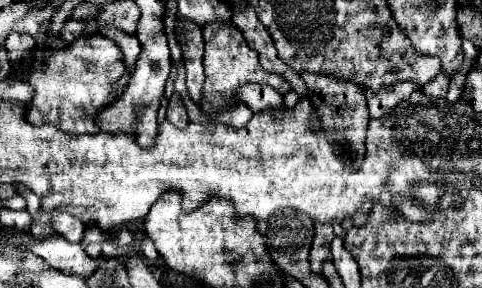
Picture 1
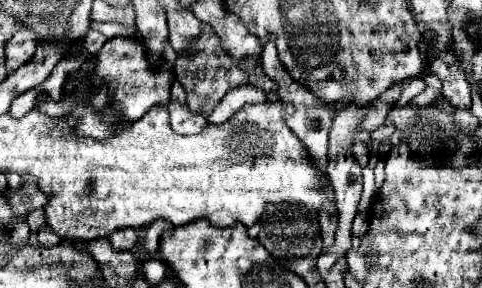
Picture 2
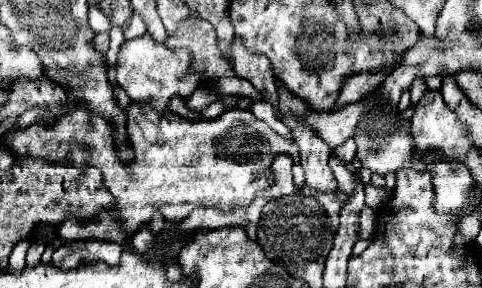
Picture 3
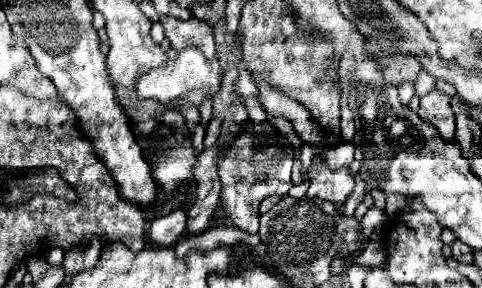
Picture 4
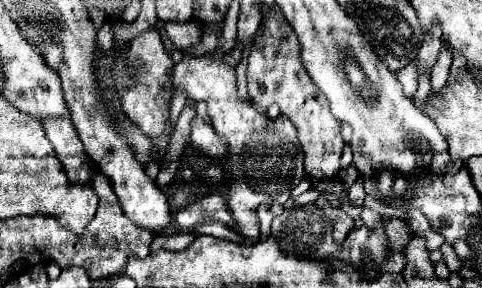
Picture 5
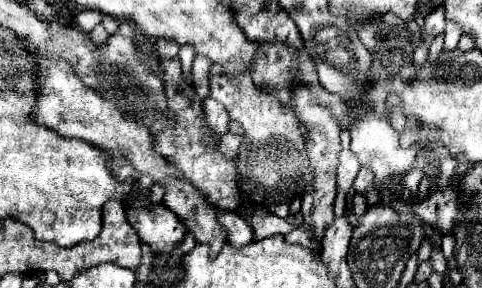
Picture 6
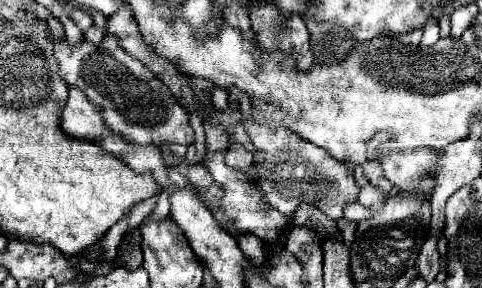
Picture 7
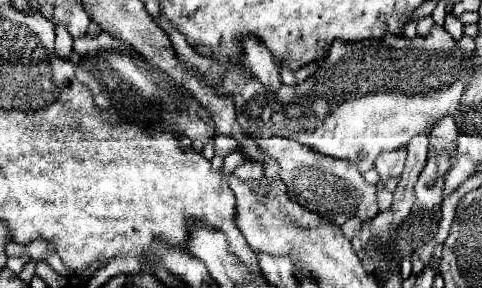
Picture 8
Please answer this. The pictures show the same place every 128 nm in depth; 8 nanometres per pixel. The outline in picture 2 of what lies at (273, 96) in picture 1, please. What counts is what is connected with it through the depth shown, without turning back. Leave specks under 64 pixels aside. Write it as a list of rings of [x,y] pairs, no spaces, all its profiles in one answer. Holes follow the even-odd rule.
[[[244,84],[244,86],[236,86],[232,90],[226,92],[224,100],[220,100],[220,104],[214,108],[214,112],[208,116],[208,120],[212,124],[222,124],[228,118],[232,118],[232,114],[236,114],[242,106],[246,104],[256,104],[256,102],[266,102],[268,100],[268,92],[252,86],[252,84]]]

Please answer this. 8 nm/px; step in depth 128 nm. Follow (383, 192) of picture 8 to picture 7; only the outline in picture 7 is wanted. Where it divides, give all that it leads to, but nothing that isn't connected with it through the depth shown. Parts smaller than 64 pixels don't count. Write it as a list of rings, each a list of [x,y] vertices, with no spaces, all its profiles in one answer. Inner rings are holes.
[[[367,184],[361,188],[357,201],[364,207],[370,208],[372,207],[372,205],[381,204],[381,201],[383,201],[381,199],[382,196],[384,196],[384,202],[385,202],[388,196],[382,194],[382,192],[378,190],[376,187]]]

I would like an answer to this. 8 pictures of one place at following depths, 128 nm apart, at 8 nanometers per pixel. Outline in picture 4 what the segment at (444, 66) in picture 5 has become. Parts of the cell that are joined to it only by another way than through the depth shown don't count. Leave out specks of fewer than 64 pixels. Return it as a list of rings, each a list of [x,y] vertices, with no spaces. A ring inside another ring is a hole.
[[[422,70],[422,72],[416,76],[416,80],[414,80],[416,96],[424,96],[424,94],[428,94],[432,88],[434,88],[434,76]]]

